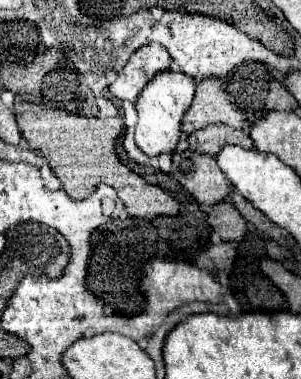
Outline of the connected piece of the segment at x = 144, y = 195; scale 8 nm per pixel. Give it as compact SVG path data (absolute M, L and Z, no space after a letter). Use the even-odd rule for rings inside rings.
M16 102L16 122L30 150L48 160L52 172L60 178L68 196L88 196L88 180L104 180L112 186L132 218L154 220L158 216L176 216L180 202L160 186L148 184L144 178L128 170L116 156L116 138L124 130L122 118L84 118L60 110L46 110L40 104Z

